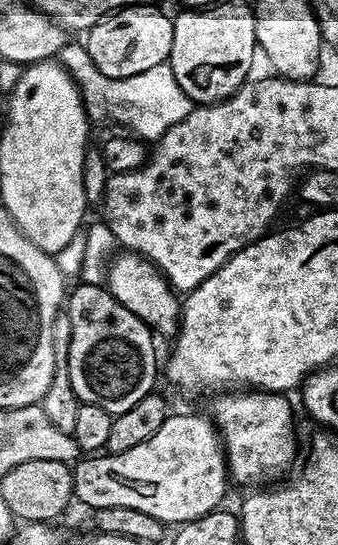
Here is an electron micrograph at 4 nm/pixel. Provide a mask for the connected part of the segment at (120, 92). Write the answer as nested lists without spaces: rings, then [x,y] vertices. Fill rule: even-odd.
[[[74,39],[67,40],[56,60],[77,83],[82,105],[86,108],[87,118],[91,122],[111,121],[114,125],[123,125],[126,128],[123,130],[153,143],[180,119],[190,114],[191,99],[184,95],[184,87],[176,83],[176,75],[172,75],[172,67],[168,63],[148,67],[148,71],[140,71],[140,75],[109,77],[98,70],[96,63],[92,63],[92,55],[88,55],[85,44]]]

